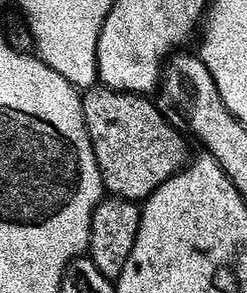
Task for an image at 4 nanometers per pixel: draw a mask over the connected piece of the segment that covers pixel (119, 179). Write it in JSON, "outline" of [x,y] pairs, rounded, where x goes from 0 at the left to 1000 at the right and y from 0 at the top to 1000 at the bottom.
{"outline":[[[381,294],[340,317],[344,427],[385,512],[393,563],[409,584],[409,614],[429,659],[478,683],[583,689],[644,648],[696,601],[713,601],[753,570],[769,543],[765,505],[749,478],[696,437],[688,399],[615,338],[551,314],[474,314],[462,300]]]}

